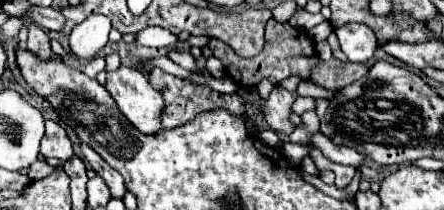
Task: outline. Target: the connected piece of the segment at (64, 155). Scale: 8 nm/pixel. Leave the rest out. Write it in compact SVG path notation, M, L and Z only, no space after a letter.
M45 121L45 135L41 139L41 155L47 157L57 157L61 161L71 159L73 147L67 137L67 131L61 123L55 121Z

